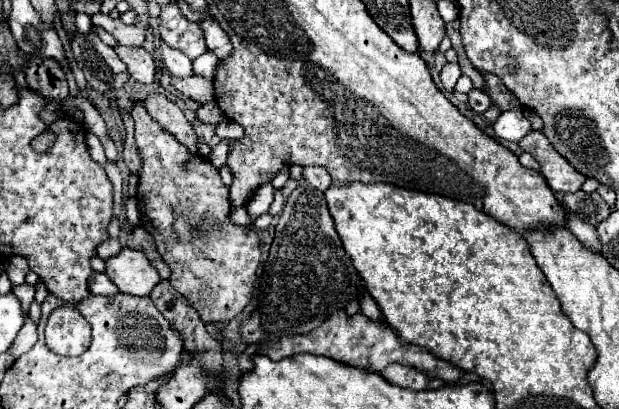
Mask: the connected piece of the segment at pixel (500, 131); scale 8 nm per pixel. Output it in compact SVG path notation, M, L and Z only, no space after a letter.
M522 110L502 112L494 124L494 132L504 140L522 140L528 132L532 132L530 120L522 114Z

